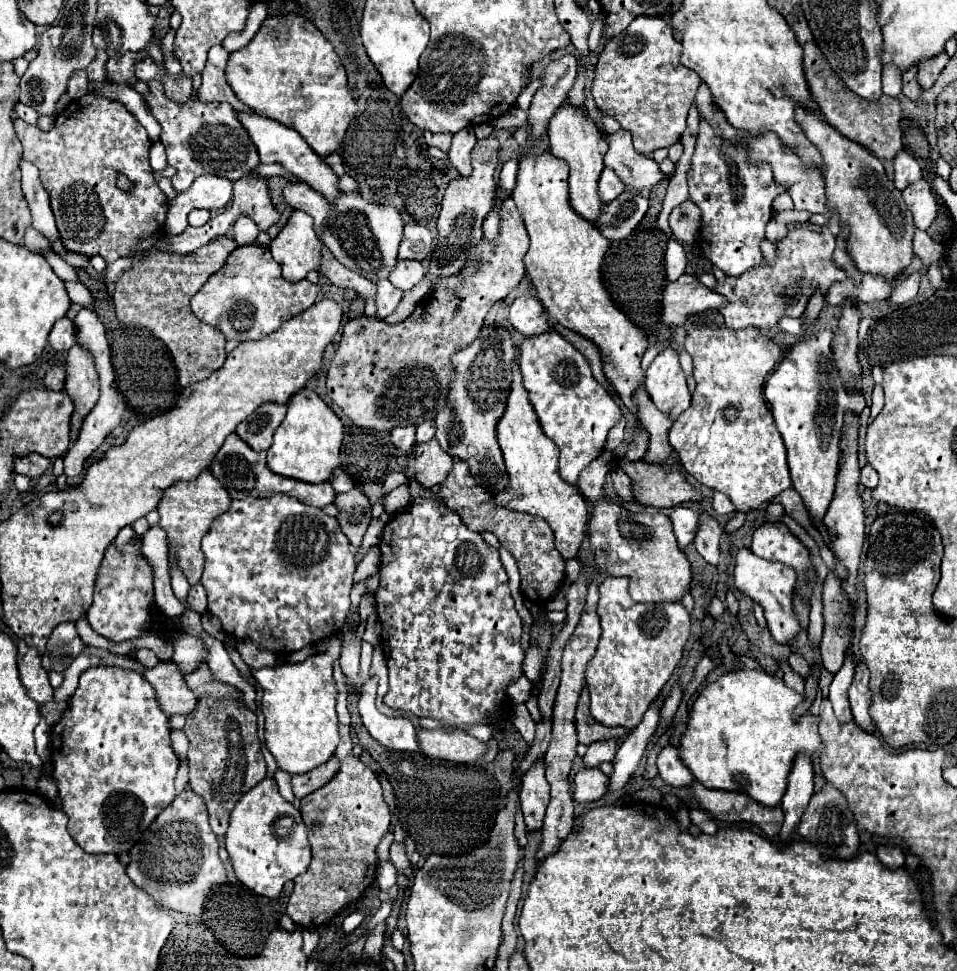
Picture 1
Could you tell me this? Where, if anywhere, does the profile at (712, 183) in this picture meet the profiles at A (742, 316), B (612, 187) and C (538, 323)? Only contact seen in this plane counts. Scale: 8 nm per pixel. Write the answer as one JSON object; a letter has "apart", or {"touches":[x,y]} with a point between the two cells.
{"A":{"touches":[745,271]},"B":"apart","C":"apart"}

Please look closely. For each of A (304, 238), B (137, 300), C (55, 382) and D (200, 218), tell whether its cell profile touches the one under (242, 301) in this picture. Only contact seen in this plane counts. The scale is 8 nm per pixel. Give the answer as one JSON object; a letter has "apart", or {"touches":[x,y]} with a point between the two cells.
{"A":{"touches":[280,269]},"B":{"touches":[199,289]},"C":"apart","D":"apart"}

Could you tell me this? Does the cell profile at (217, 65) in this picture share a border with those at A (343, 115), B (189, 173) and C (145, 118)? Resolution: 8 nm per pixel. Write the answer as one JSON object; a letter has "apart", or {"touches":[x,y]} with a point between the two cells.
{"A":{"touches":[231,86]},"B":{"touches":[217,101]},"C":"apart"}

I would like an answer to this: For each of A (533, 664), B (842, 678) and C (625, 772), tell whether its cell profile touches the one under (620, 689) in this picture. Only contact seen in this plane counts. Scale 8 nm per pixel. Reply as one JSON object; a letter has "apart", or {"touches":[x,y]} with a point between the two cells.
{"A":"apart","B":"apart","C":{"touches":[643,715]}}

